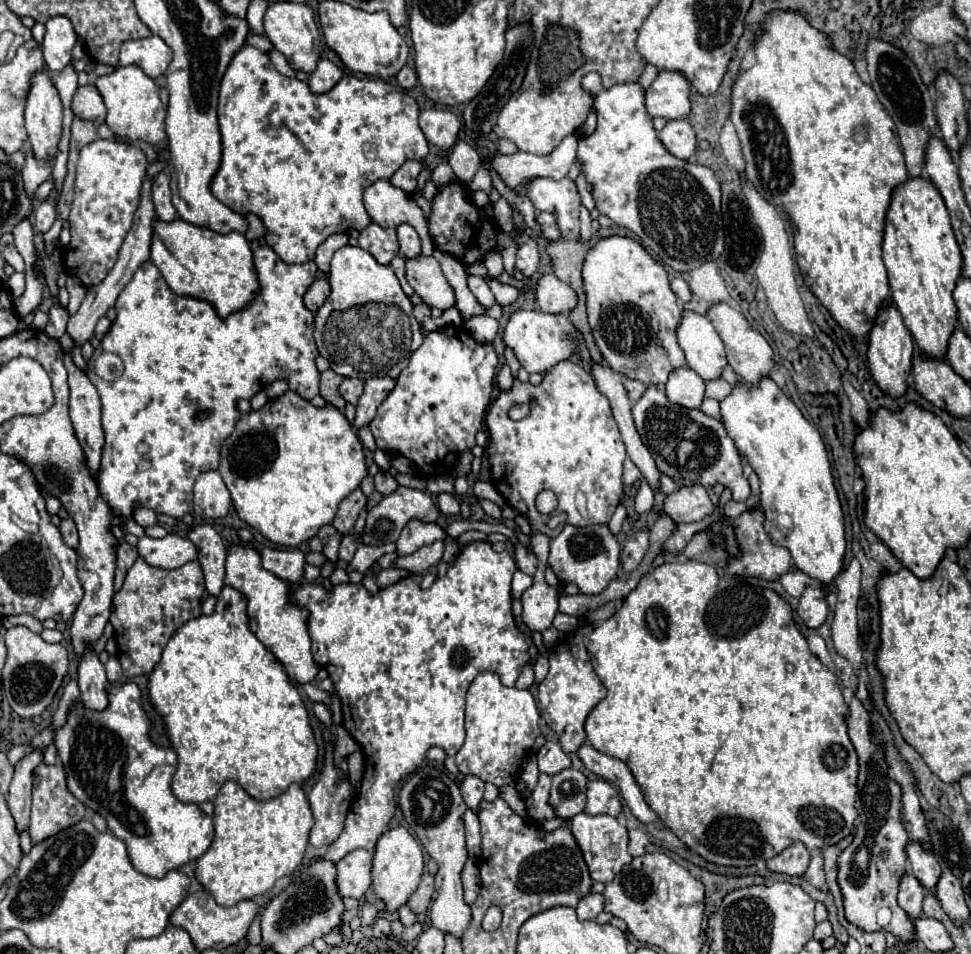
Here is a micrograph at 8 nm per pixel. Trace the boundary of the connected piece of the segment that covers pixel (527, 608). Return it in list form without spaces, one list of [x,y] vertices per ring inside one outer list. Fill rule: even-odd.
[[[540,559],[532,587],[522,593],[522,621],[530,631],[546,631],[558,613],[558,593],[544,579],[546,559]]]

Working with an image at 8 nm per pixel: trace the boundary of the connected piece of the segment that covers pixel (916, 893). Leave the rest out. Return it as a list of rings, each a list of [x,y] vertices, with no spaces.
[[[904,871],[900,875],[900,893],[898,893],[898,905],[906,911],[908,917],[920,917],[922,915],[922,899],[926,895],[926,889],[922,883],[912,875],[912,871]]]

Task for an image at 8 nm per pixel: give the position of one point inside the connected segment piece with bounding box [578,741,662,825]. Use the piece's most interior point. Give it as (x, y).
(615, 771)

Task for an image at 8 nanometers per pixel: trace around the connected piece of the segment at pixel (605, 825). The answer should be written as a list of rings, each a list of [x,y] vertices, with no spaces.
[[[578,813],[572,817],[572,823],[570,823],[570,829],[584,853],[584,859],[586,859],[586,865],[590,869],[590,875],[594,881],[600,881],[600,883],[608,883],[614,879],[614,875],[632,861],[630,853],[628,853],[628,831],[626,827],[622,827],[616,817],[610,817],[610,815],[586,815],[586,813]]]

